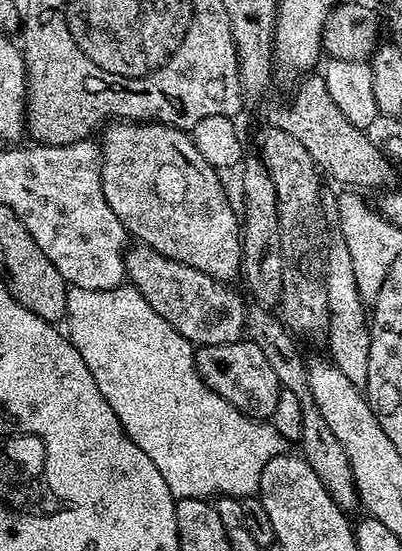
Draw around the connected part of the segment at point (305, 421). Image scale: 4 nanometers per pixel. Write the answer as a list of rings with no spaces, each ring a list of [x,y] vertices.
[[[259,305],[247,308],[245,334],[250,341],[260,347],[264,359],[271,364],[272,371],[276,374],[279,386],[300,403],[301,435],[298,440],[298,447],[301,447],[300,455],[324,483],[327,493],[336,505],[347,513],[353,512],[352,509],[357,508],[359,500],[351,464],[348,463],[344,447],[340,446],[340,441],[336,439],[336,435],[332,434],[332,429],[325,422],[324,415],[321,415],[319,408],[316,407],[316,401],[308,385],[307,364],[295,345],[297,344],[295,338],[289,333],[277,314]]]

